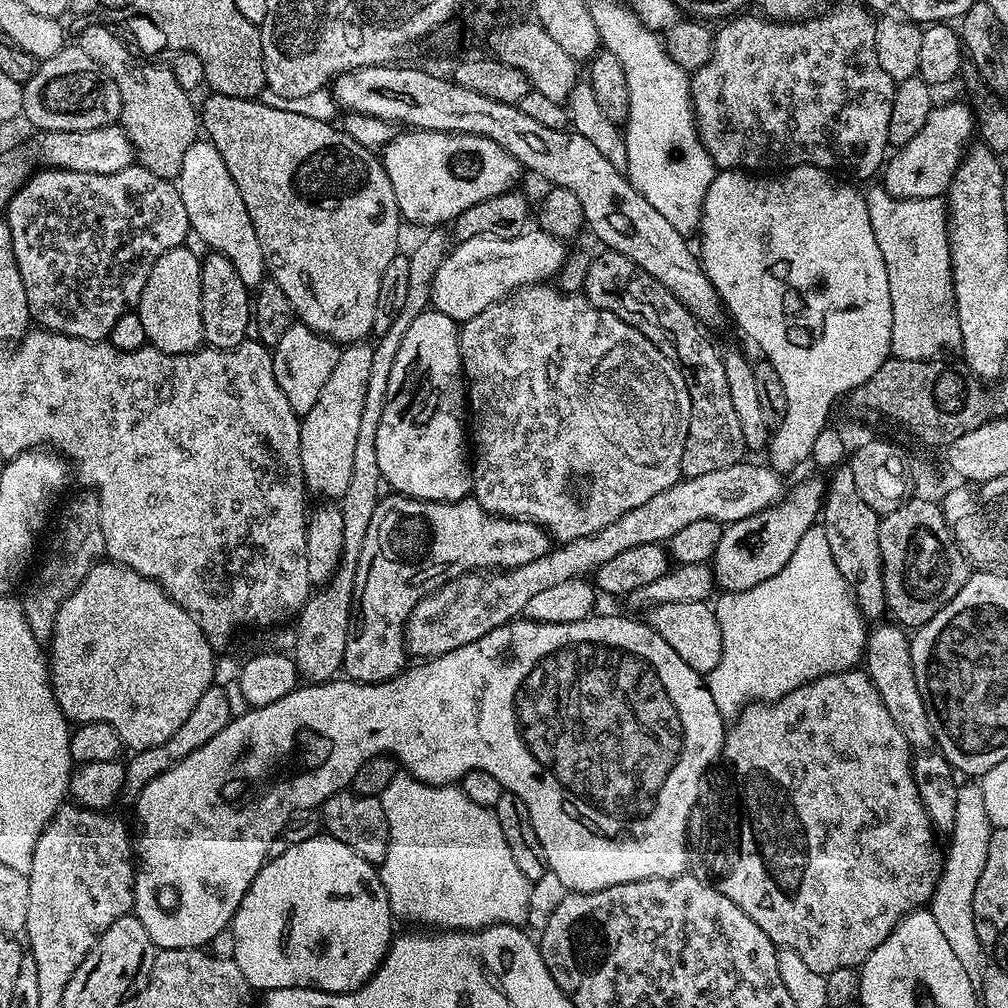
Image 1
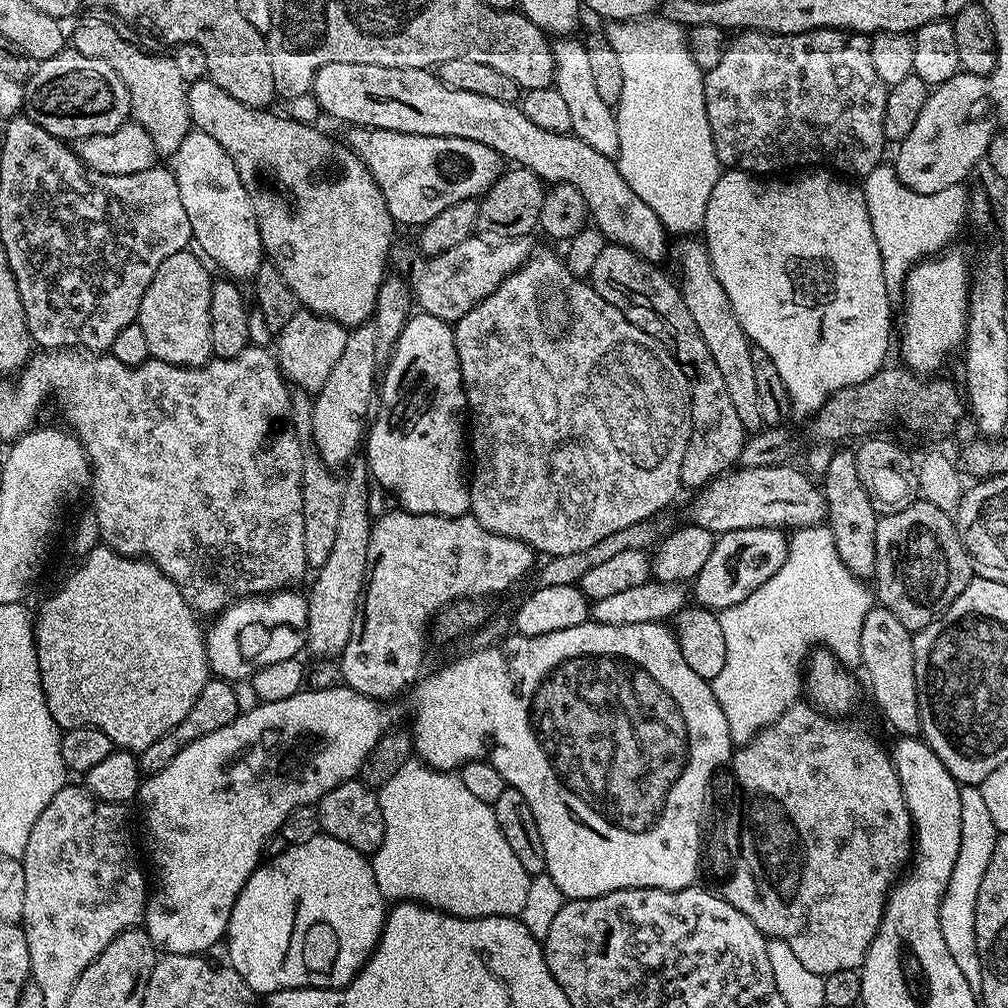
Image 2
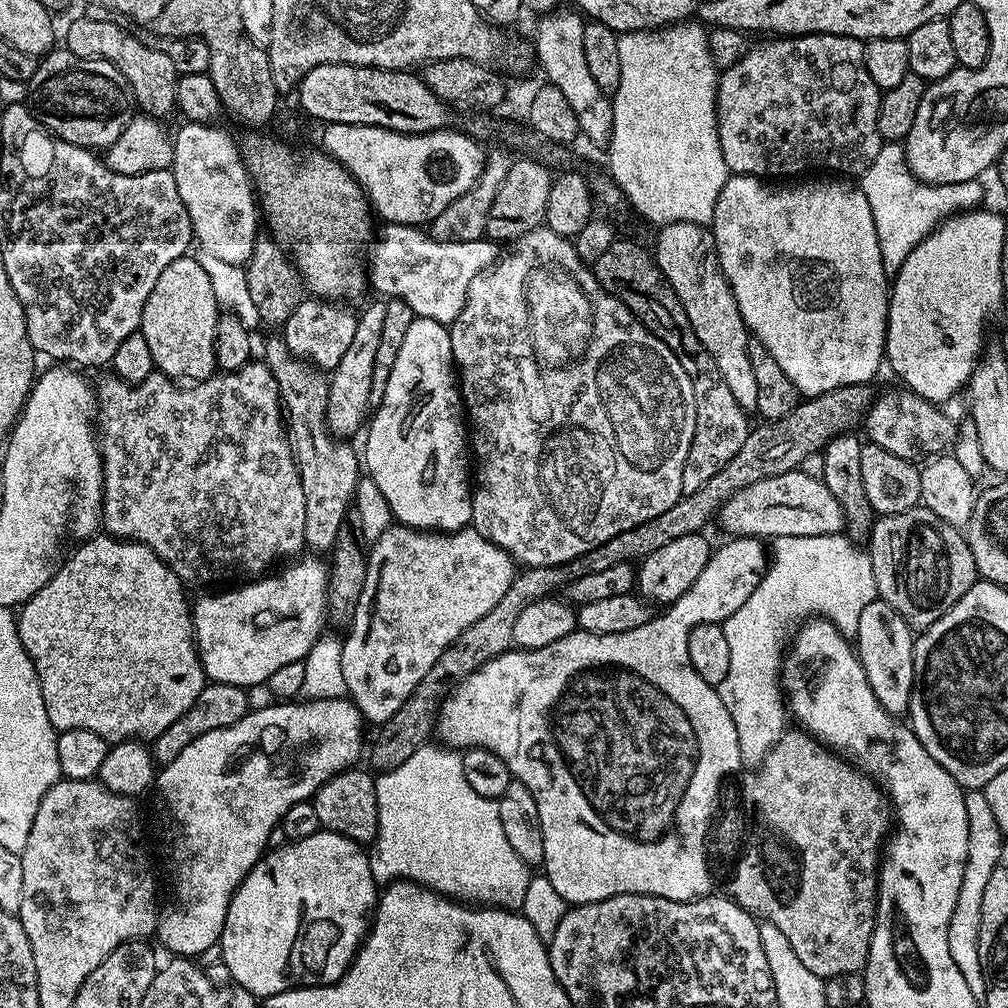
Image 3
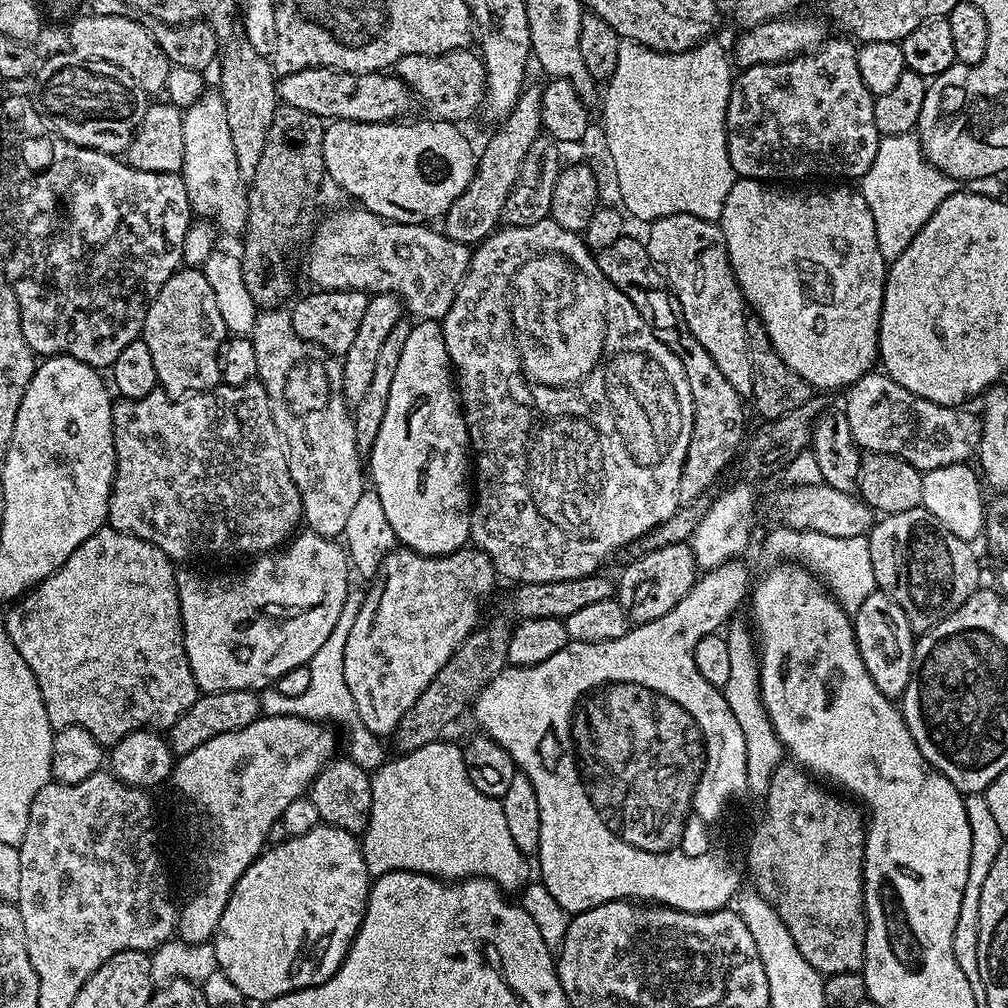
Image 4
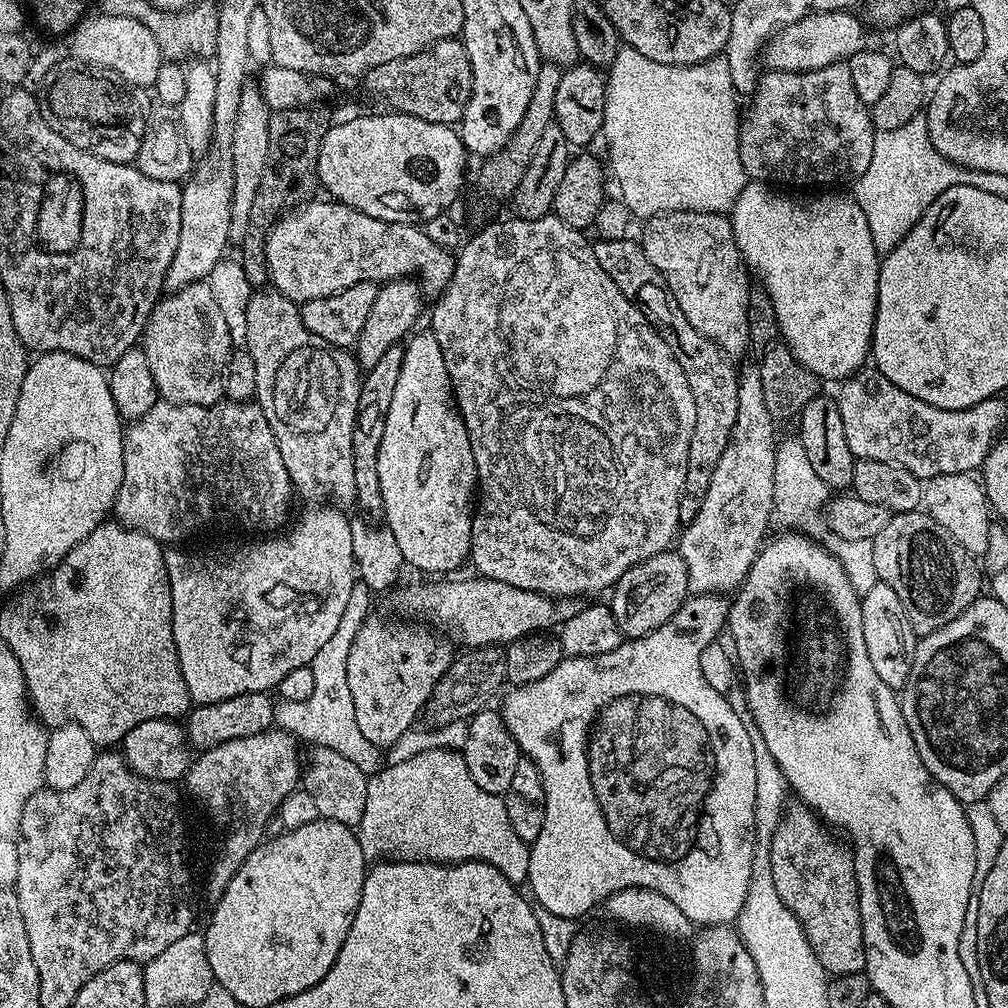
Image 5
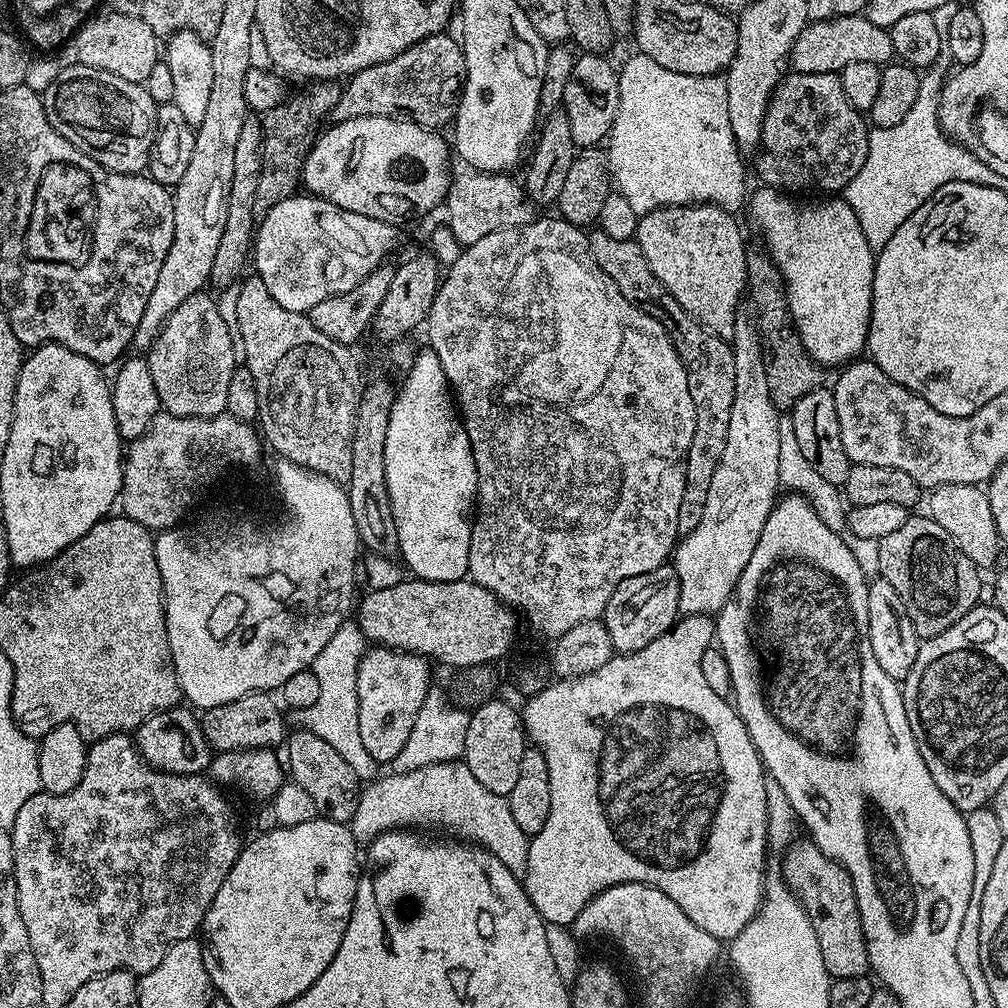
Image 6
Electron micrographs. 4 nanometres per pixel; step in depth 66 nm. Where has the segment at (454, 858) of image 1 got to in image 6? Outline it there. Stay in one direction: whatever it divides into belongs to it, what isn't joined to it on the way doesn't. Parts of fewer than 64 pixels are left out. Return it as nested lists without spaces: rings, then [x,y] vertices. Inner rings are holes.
[[[463,759],[424,765],[408,773],[389,771],[387,775],[363,785],[354,818],[350,821],[357,845],[367,846],[384,832],[408,830],[416,826],[412,824],[429,824],[448,832],[444,834],[449,837],[486,849],[518,877],[527,872],[530,837],[519,828],[514,814],[510,814],[508,797],[486,790],[486,786],[470,774],[470,766],[466,766]]]

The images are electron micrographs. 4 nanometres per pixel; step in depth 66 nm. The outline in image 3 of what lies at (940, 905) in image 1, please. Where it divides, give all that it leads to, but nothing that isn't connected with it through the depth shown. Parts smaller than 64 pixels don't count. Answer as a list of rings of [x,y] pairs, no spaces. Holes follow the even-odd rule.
[[[982,790],[965,791],[966,826],[968,827],[968,853],[966,866],[962,874],[962,888],[958,890],[958,900],[954,902],[954,912],[950,914],[950,958],[962,970],[962,978],[966,978],[966,986],[970,986],[970,994],[983,1001],[986,998],[986,982],[982,974],[982,962],[978,958],[978,934],[982,926],[982,894],[986,890],[986,882],[990,882],[990,874],[994,866],[998,866],[998,854],[1006,846],[1006,834],[998,826],[994,818],[990,802],[986,802],[986,794]]]

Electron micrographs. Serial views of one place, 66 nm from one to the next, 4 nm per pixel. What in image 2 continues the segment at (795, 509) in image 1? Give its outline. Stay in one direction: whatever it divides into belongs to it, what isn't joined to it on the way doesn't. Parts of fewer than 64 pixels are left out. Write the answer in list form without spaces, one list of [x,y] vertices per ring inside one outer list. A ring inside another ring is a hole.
[[[757,530],[755,532],[719,533],[712,557],[706,562],[704,571],[696,575],[694,581],[694,600],[699,607],[709,609],[712,604],[727,606],[739,604],[744,596],[762,586],[778,570],[786,555],[786,536],[780,530]]]

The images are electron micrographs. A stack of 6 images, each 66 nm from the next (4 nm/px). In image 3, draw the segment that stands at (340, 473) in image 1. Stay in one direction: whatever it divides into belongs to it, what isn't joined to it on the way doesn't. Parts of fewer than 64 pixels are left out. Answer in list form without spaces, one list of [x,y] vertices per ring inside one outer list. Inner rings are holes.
[[[376,298],[373,304],[368,304],[356,318],[354,326],[354,339],[350,342],[350,347],[346,349],[346,354],[338,366],[331,369],[330,379],[328,381],[328,409],[326,418],[328,419],[328,428],[333,436],[337,438],[352,438],[356,431],[365,427],[366,421],[370,416],[370,382],[374,379],[374,357],[378,351],[378,342],[382,338],[382,326],[386,319],[386,303],[383,299]]]

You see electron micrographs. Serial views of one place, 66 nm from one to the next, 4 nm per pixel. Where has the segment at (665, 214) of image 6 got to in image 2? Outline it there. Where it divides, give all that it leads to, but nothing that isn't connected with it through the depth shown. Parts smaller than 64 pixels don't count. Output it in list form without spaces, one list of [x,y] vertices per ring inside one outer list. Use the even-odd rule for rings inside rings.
[[[684,238],[679,243],[677,248],[675,245],[674,256],[676,252],[676,264],[680,267],[678,287],[684,296],[686,310],[690,310],[690,318],[694,318],[694,326],[698,326],[698,334],[702,334],[702,342],[706,342],[706,346],[710,349],[710,355],[718,365],[718,371],[722,373],[722,378],[726,381],[726,391],[730,393],[730,402],[734,405],[734,410],[738,410],[738,419],[742,421],[745,433],[755,434],[761,431],[765,425],[762,422],[762,413],[758,406],[758,393],[754,378],[754,362],[757,357],[754,355],[753,345],[742,330],[734,310],[730,306],[730,298],[726,294],[726,290],[722,290],[722,282],[718,282],[718,278],[714,274],[708,247],[704,244],[703,239]]]

